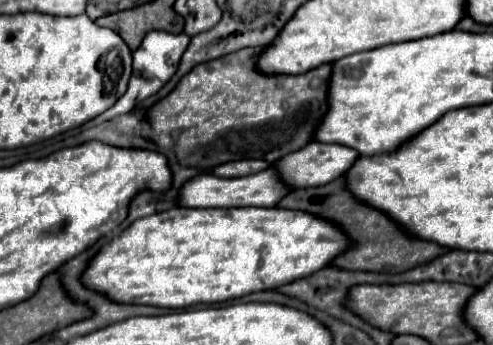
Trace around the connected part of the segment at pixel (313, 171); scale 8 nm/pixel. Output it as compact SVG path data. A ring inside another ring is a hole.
M313 140L307 148L301 148L291 156L283 156L277 162L277 168L291 188L307 188L339 178L351 168L351 164L355 164L357 158L359 154L349 146Z

